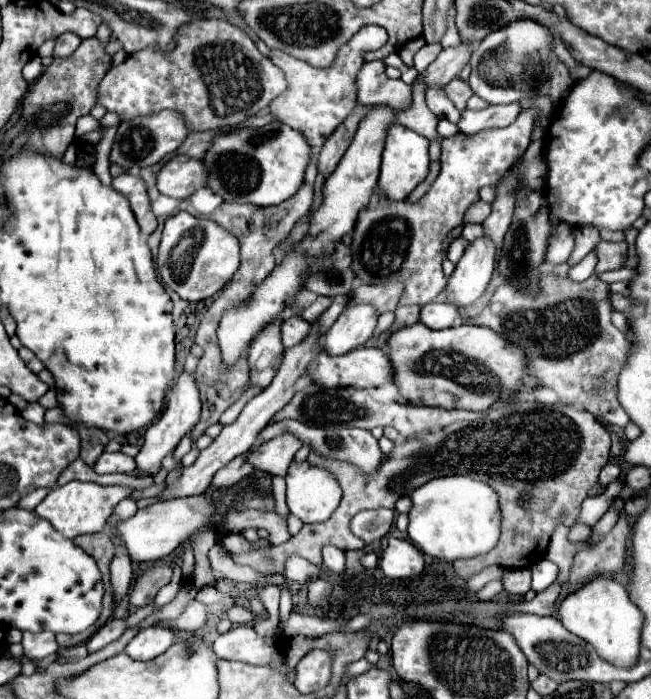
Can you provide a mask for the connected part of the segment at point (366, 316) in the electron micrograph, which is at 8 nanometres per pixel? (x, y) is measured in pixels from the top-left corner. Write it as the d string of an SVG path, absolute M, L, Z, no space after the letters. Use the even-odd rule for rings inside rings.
M360 304L346 308L334 326L324 336L322 350L330 356L348 354L360 348L374 332L378 314L374 314L372 306Z

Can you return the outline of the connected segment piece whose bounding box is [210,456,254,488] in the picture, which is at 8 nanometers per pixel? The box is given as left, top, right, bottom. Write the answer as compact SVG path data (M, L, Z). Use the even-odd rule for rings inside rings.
M238 456L238 458L234 458L234 462L224 466L222 470L218 470L218 474L214 474L210 488L230 488L230 486L238 484L240 480L246 480L252 472L254 472L254 468L244 460L244 456Z

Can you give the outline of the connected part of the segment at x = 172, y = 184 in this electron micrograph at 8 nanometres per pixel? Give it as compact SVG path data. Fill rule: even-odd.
M174 156L158 172L158 190L160 194L186 200L196 190L208 186L208 170L202 160L190 156Z

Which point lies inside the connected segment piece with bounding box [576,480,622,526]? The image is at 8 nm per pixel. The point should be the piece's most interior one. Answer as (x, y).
(592, 510)

